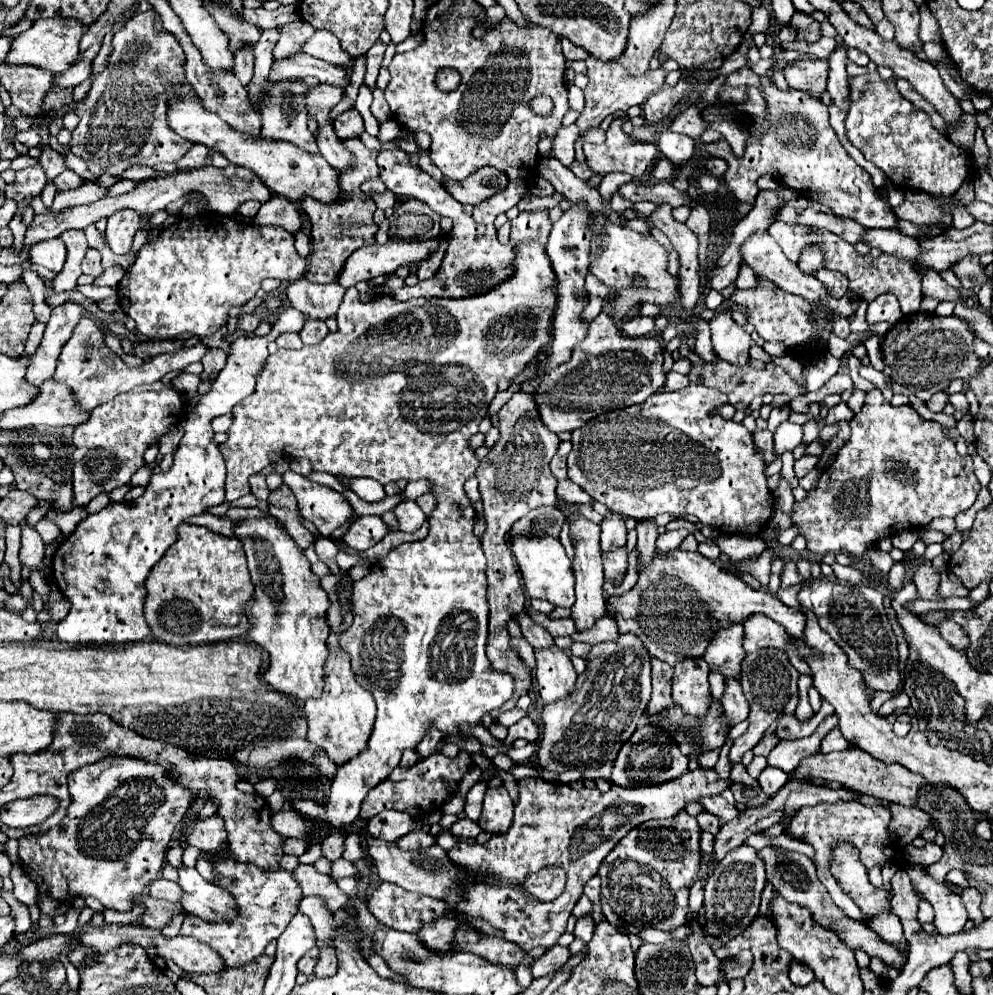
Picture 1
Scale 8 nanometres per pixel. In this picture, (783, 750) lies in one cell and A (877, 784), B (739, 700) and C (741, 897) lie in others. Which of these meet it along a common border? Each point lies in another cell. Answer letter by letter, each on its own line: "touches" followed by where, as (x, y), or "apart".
A: touches (802, 760)
B: apart
C: apart

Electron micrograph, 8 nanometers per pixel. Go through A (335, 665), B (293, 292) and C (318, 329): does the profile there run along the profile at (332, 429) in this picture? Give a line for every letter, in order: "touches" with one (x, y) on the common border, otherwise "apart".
A: touches (372, 697)
B: touches (340, 302)
C: touches (318, 342)

